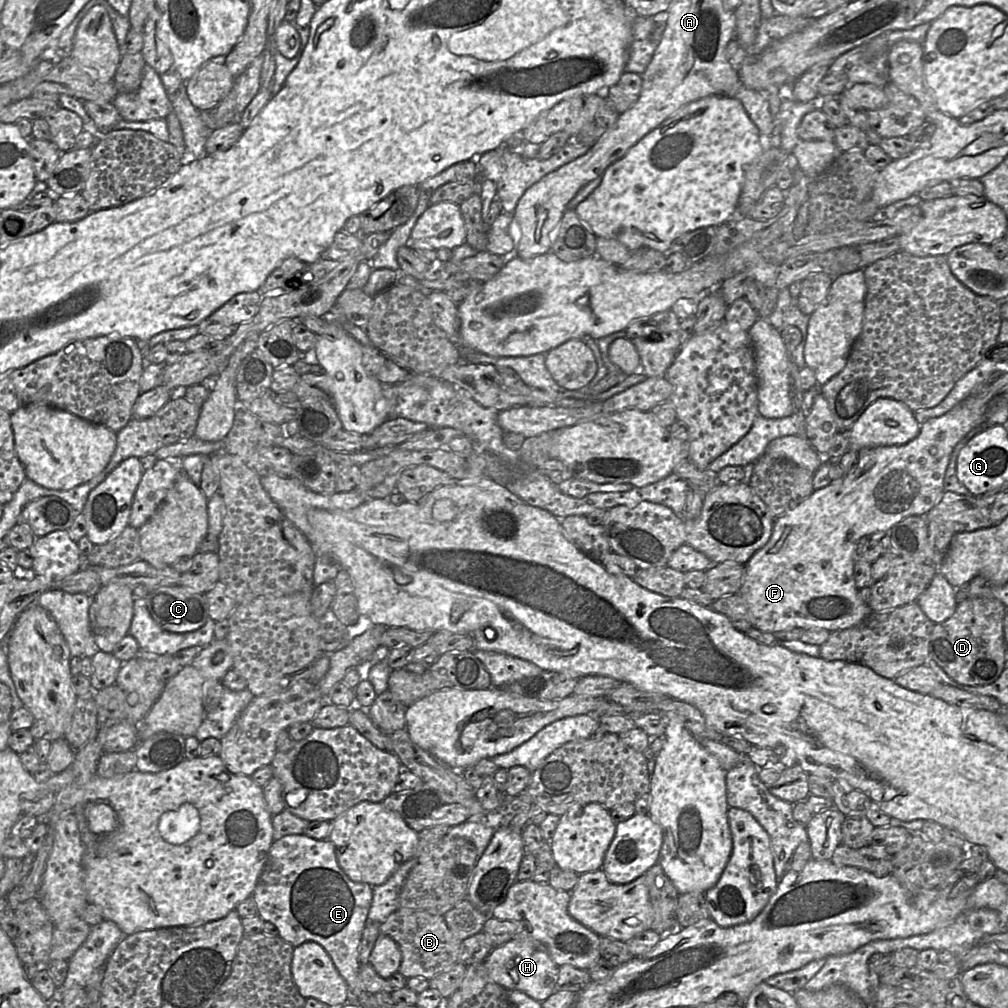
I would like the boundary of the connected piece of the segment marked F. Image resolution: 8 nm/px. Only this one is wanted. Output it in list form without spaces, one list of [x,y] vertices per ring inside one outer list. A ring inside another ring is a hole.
[[[973,394],[958,403],[946,414],[926,420],[921,424],[918,436],[906,444],[860,449],[857,451],[858,462],[852,470],[841,478],[833,480],[829,485],[814,490],[810,496],[797,506],[776,517],[770,539],[744,565],[744,579],[739,594],[746,601],[753,627],[772,634],[794,628],[803,630],[825,629],[829,632],[834,632],[856,626],[866,619],[872,610],[867,603],[860,599],[859,589],[855,585],[853,575],[856,560],[855,549],[858,540],[863,536],[871,536],[876,532],[888,532],[895,524],[908,516],[924,516],[941,501],[944,493],[944,478],[954,448],[971,430],[984,422],[988,408],[989,403],[985,402],[984,398],[979,398],[976,394]]]

